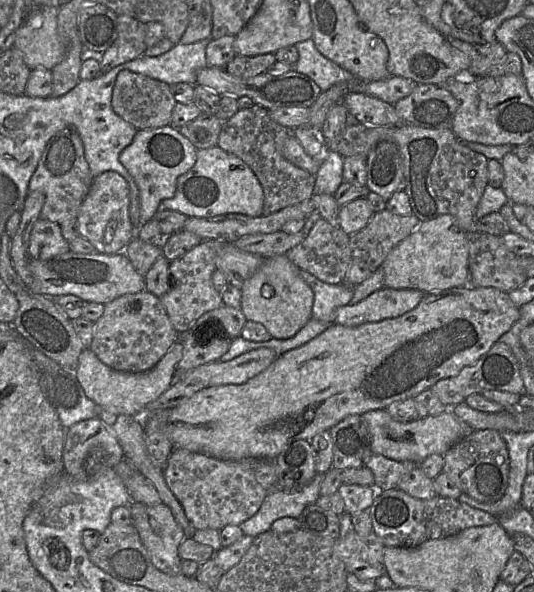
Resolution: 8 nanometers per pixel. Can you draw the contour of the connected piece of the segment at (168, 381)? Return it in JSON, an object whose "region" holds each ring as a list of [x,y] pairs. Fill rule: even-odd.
{"region":[[[177,339],[153,368],[141,373],[128,373],[113,370],[101,362],[90,348],[86,348],[78,358],[76,377],[86,396],[94,401],[98,410],[142,416],[147,405],[161,396],[176,379],[176,366],[182,358],[182,353],[183,344]]]}

